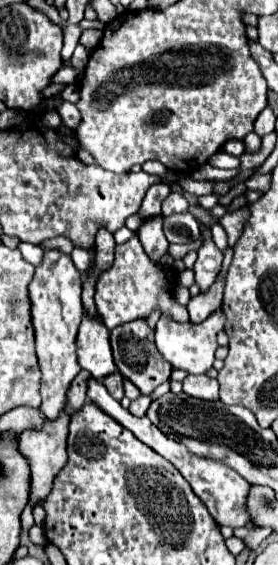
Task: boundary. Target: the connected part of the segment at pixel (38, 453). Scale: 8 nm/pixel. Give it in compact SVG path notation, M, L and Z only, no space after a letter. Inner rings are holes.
M62 411L58 415L58 419L46 419L44 425L40 429L30 429L30 431L22 431L18 437L18 445L22 449L22 453L26 453L28 461L30 461L30 471L32 471L32 495L30 495L30 503L24 507L22 511L22 531L28 531L34 525L32 519L32 505L34 503L42 503L46 499L46 495L50 493L50 485L56 477L56 473L66 465L68 455L66 455L66 437L68 437L68 425L70 425L70 415L66 411Z

